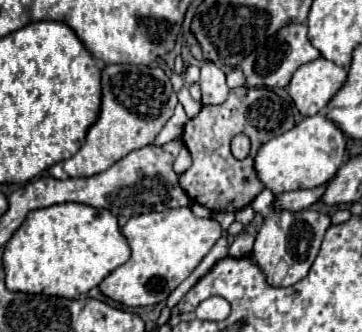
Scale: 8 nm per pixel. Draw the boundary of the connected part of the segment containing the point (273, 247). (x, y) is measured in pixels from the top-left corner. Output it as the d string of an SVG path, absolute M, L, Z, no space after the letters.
M263 189L253 201L251 201L251 207L263 215L265 223L263 227L259 229L257 237L255 237L255 245L253 245L253 253L251 253L251 259L257 263L257 267L265 273L267 281L271 283L273 279L273 273L277 269L277 265L283 261L287 263L287 275L283 277L281 281L281 287L291 287L295 285L299 279L303 279L317 253L319 253L319 247L321 247L321 241L323 241L323 235L327 231L327 227L331 225L331 219L329 215L323 215L319 211L313 211L313 209L305 209L305 211L275 211L273 209L273 201L275 201L275 195L269 191L269 189Z

